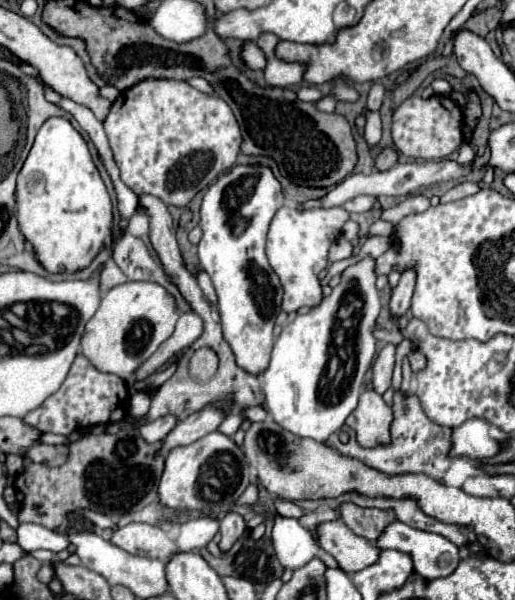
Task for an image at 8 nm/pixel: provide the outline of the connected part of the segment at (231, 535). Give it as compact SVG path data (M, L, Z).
M230 511L228 517L224 517L224 521L220 523L220 535L222 535L222 539L220 539L220 543L218 543L220 551L224 551L224 553L230 551L232 545L236 543L236 539L242 537L244 529L246 529L244 517L238 515L238 513L234 513L234 511Z

